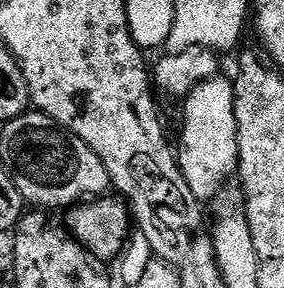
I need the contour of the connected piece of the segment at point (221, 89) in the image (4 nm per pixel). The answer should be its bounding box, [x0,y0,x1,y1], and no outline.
[177,76,238,200]

